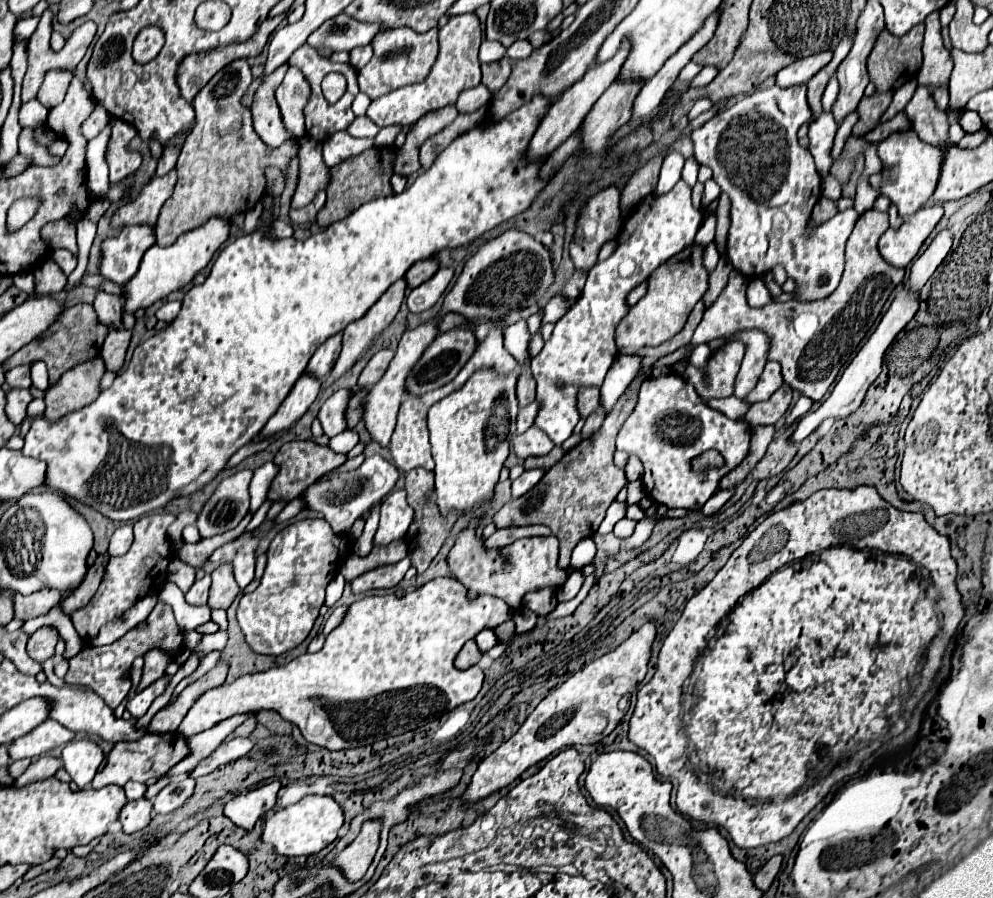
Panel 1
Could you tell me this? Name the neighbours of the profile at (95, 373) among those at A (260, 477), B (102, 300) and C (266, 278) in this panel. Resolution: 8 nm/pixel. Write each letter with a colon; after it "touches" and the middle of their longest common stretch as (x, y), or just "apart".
A: apart
B: apart
C: touches (71, 411)

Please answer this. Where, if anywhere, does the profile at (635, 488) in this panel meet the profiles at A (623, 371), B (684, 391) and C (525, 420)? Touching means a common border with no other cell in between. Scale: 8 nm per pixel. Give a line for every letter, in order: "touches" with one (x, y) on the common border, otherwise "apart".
A: touches (614, 402)
B: touches (624, 421)
C: apart

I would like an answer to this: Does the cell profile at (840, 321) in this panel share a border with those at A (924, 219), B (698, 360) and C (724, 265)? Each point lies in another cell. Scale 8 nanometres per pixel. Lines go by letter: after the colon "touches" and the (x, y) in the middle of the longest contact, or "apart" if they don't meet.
A: touches (882, 256)
B: touches (695, 348)
C: touches (722, 291)

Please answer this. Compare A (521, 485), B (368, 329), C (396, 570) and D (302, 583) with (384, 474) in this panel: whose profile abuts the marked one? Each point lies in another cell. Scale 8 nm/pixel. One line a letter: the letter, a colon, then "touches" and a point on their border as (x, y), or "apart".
A: apart
B: apart
C: apart
D: touches (332, 528)

